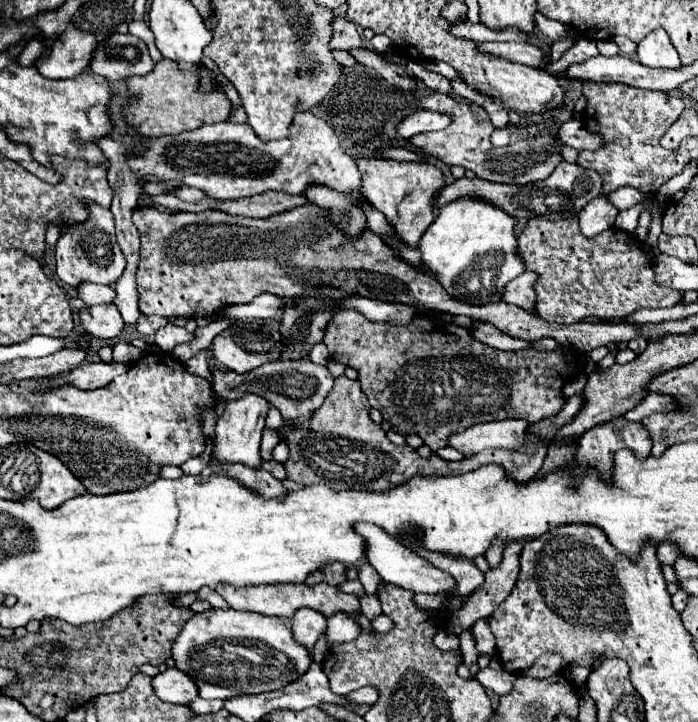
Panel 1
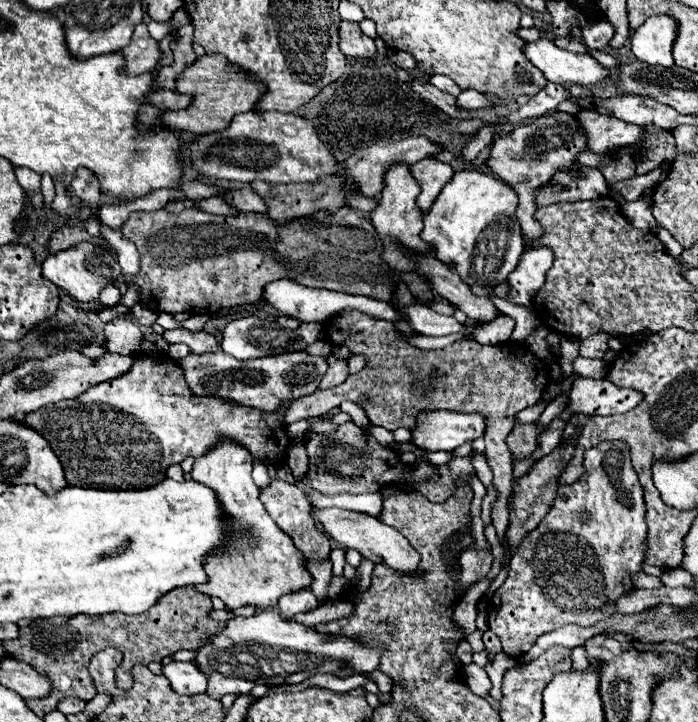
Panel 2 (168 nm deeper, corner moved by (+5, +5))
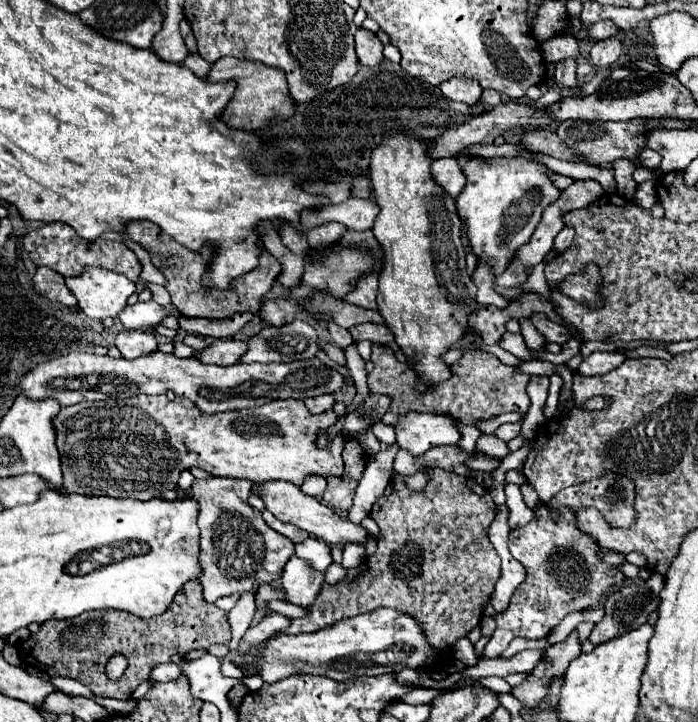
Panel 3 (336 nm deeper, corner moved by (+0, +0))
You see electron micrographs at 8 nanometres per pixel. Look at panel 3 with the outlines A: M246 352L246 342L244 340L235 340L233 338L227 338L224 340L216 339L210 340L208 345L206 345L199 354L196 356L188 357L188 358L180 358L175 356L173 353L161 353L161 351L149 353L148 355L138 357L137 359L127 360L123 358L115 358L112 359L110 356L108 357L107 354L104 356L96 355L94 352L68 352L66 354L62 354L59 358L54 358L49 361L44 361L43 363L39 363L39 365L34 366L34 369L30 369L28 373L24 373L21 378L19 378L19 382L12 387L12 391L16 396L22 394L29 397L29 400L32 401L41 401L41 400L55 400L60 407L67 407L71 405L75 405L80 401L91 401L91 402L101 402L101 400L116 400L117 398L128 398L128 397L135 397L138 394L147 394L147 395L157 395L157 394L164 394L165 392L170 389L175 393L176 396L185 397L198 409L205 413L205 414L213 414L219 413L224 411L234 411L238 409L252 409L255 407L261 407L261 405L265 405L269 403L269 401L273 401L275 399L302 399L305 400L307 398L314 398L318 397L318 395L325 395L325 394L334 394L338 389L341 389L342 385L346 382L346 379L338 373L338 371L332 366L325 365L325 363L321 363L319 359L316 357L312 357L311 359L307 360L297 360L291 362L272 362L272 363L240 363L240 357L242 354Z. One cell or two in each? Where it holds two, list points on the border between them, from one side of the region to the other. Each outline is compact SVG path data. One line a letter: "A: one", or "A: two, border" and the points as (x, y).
A: two, border (195, 356), (203, 362), (216, 365), (228, 365), (239, 362)

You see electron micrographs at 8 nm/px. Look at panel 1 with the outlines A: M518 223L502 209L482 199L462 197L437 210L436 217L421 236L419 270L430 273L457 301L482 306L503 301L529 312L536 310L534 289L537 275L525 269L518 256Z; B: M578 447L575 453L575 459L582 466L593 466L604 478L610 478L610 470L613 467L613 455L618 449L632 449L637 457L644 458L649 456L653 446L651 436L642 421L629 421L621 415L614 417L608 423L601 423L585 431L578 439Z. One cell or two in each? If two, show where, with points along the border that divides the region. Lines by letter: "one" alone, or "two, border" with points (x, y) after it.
A: two, border (525, 269), (503, 288), (500, 300)
B: one

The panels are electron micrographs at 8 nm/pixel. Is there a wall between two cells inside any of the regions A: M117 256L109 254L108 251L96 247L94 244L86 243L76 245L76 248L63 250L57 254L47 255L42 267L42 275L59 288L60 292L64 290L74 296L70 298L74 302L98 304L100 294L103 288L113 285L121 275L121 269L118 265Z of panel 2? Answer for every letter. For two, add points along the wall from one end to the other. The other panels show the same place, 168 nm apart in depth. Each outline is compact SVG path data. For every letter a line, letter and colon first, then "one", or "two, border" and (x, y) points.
A: one

